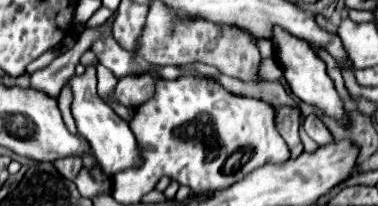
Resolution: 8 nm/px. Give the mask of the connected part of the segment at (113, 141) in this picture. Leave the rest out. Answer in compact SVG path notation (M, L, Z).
M86 67L84 75L74 75L72 81L72 93L74 93L74 101L72 101L72 115L76 119L76 127L78 127L78 133L82 137L86 137L92 145L92 151L94 151L94 157L98 159L102 171L108 175L108 177L114 177L116 173L120 171L126 171L128 167L130 169L136 169L142 165L142 153L136 145L136 137L134 133L130 131L128 123L124 119L120 119L112 107L104 105L104 101L98 97L96 93L96 69L94 67Z

